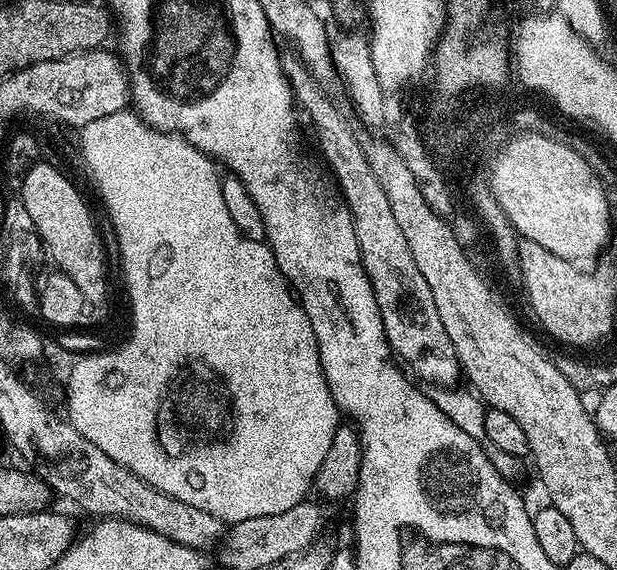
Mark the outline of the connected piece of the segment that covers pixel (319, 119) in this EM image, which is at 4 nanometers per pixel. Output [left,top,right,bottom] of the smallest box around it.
[281,51,463,386]

